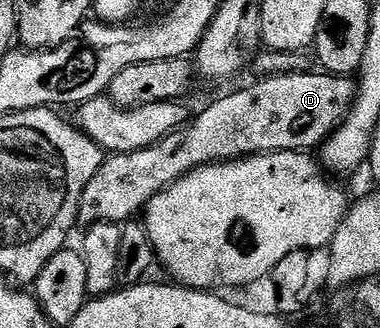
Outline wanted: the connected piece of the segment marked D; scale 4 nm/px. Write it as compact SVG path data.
M312 74L257 78L257 83L214 100L197 119L195 116L161 143L134 153L109 154L98 173L90 177L90 185L82 189L79 222L123 225L135 220L158 193L167 191L174 181L207 163L227 163L229 159L275 151L308 153L319 148L352 108L356 79L347 75Z

